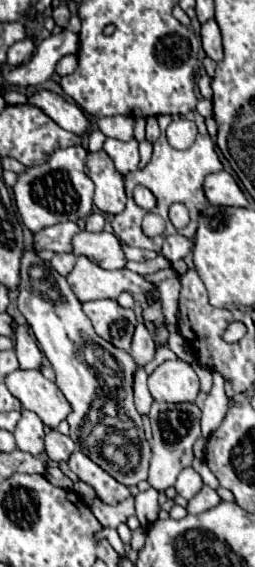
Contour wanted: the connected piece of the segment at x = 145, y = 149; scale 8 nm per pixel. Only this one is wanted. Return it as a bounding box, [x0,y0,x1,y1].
[139,140,153,169]

